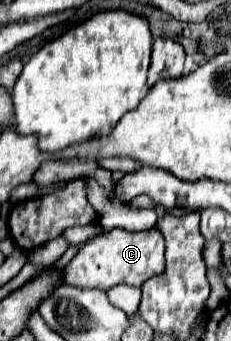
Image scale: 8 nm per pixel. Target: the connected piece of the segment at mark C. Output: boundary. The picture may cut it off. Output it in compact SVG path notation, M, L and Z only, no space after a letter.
M124 228L106 230L102 236L90 240L64 268L62 276L66 284L78 288L98 288L108 290L114 284L142 286L142 282L164 268L164 238L158 228L128 232Z

